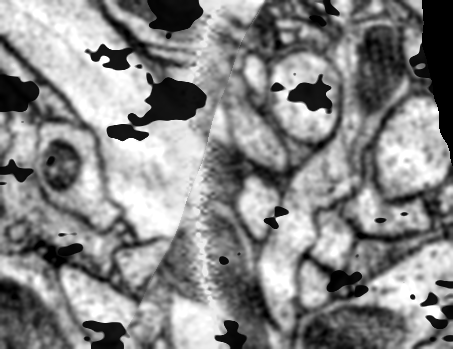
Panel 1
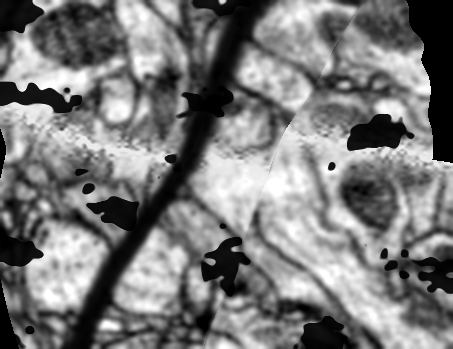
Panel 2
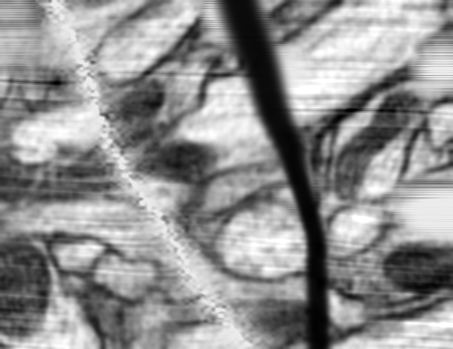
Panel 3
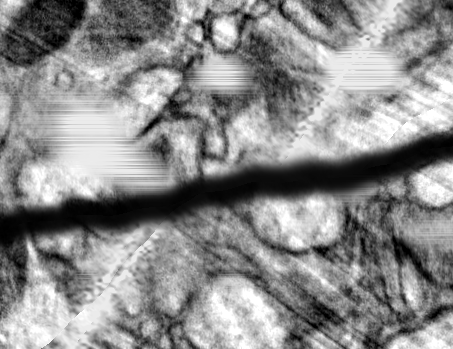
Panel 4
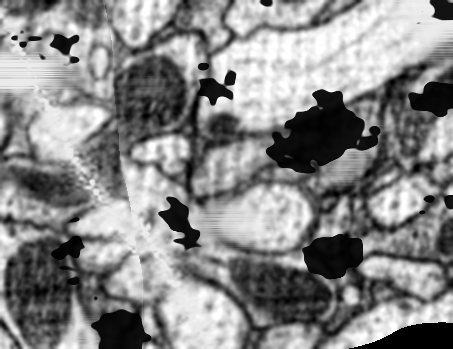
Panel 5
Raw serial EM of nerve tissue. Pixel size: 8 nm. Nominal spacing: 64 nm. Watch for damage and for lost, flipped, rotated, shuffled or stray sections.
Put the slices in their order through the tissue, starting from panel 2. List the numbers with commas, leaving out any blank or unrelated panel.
2, 4, 3, 1, 5

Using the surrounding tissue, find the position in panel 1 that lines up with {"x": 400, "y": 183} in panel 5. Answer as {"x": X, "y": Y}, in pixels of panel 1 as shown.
{"x": 240, "y": 12}

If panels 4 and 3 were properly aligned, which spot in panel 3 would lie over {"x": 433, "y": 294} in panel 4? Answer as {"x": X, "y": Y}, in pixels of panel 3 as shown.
{"x": 358, "y": 309}

